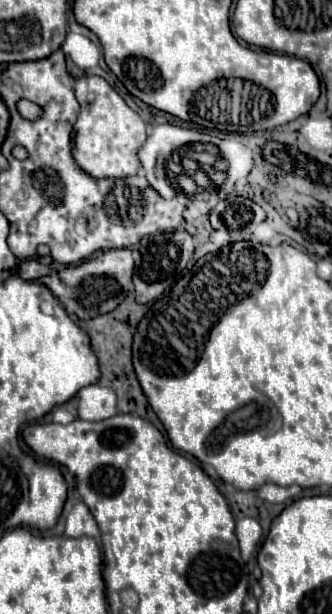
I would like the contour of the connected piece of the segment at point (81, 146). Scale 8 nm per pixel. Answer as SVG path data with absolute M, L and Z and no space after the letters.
M82 77L76 81L80 115L74 125L74 159L92 177L130 177L140 171L138 151L146 143L146 123L102 79Z

